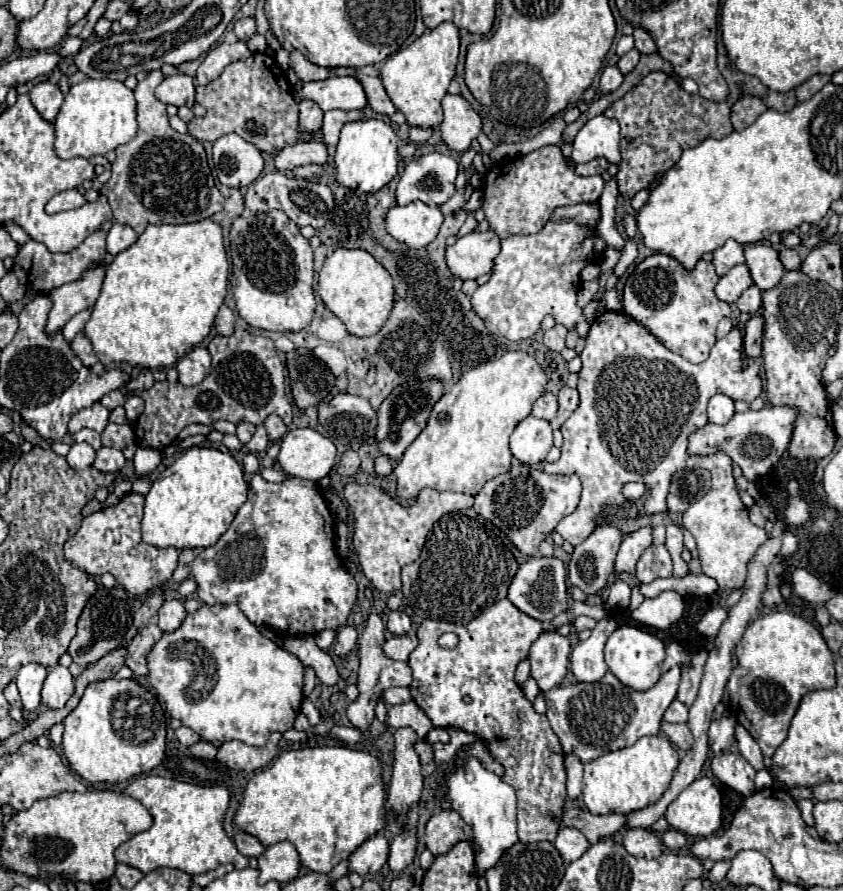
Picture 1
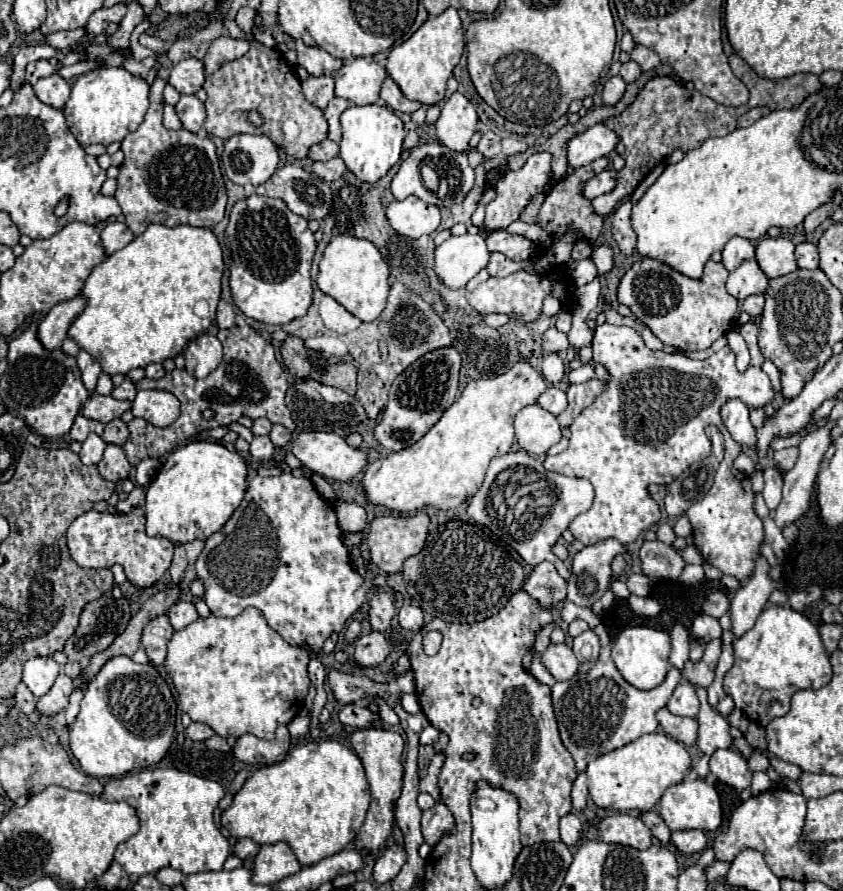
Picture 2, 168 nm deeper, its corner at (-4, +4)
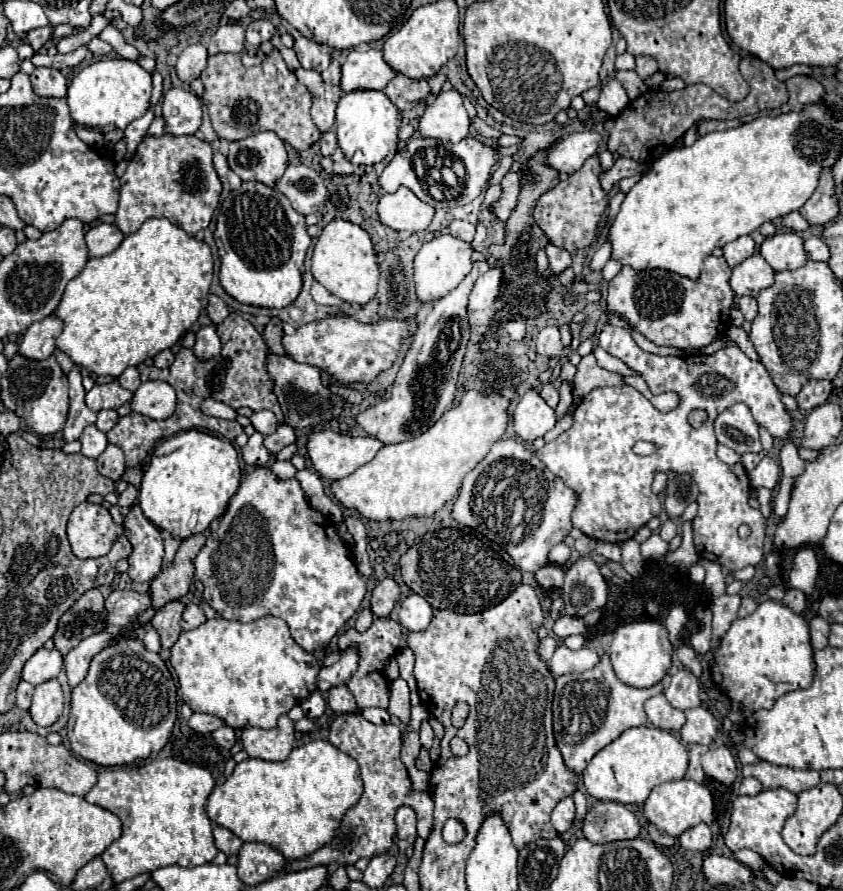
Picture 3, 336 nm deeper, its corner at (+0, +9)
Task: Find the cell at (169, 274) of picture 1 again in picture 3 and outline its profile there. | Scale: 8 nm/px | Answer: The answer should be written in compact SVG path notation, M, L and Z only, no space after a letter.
M150 218L138 232L126 236L114 252L90 258L86 268L68 282L56 308L56 316L64 320L64 330L56 338L56 348L66 352L74 364L88 368L94 374L118 378L128 366L138 366L146 358L172 348L178 338L194 326L208 305L212 274L214 256L204 240L186 234L166 218Z

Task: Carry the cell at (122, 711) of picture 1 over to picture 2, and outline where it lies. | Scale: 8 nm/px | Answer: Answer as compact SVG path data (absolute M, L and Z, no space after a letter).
M112 657L98 675L88 683L80 713L70 729L70 749L78 759L84 773L94 777L120 777L130 771L140 771L156 765L168 751L174 739L176 723L176 701L168 683L156 671L152 663L140 665L130 657Z

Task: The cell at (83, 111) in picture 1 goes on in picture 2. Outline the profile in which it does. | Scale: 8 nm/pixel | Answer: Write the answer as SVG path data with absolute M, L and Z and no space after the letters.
M102 67L78 77L72 87L72 95L64 107L64 115L70 131L80 145L102 143L110 145L122 141L128 133L136 131L148 111L150 85L142 77L134 77L124 67Z

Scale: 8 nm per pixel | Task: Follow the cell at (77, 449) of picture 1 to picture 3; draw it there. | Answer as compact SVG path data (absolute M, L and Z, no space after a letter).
M88 426L88 428L82 432L80 442L82 442L80 454L88 456L88 458L98 458L98 456L104 452L104 448L108 446L106 434L100 432L96 426Z

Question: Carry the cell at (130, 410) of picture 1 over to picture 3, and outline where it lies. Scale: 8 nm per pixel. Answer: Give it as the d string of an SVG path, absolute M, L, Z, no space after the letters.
M142 382L132 398L132 410L154 418L166 420L176 410L176 390L168 382Z

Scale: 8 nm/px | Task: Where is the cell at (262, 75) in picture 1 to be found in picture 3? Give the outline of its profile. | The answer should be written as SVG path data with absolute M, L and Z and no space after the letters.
M272 50L272 54L264 56L260 66L252 68L244 68L240 54L214 54L208 58L208 66L200 78L204 82L202 102L206 104L212 126L220 138L232 142L270 130L296 150L308 150L320 138L320 132L310 118L310 90L296 80L278 50Z

